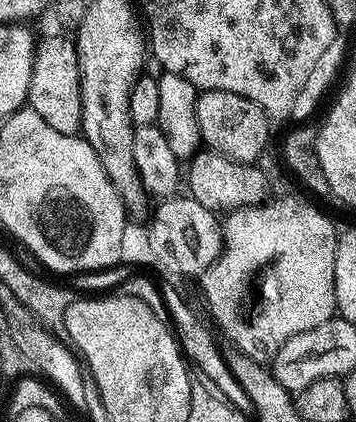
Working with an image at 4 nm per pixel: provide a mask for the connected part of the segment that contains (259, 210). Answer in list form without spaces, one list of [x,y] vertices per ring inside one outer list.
[[[272,200],[262,204],[251,204],[248,208],[233,208],[223,217],[222,231],[224,246],[220,250],[220,257],[212,263],[198,278],[198,284],[204,291],[204,300],[208,303],[208,312],[216,319],[215,327],[224,331],[224,336],[244,356],[249,356],[256,364],[267,365],[276,359],[278,350],[294,334],[302,334],[302,330],[314,330],[314,326],[322,326],[322,322],[333,319],[336,310],[336,283],[334,282],[334,258],[336,257],[336,241],[338,228],[332,225],[332,220],[324,212],[319,212],[312,204],[304,200]]]

